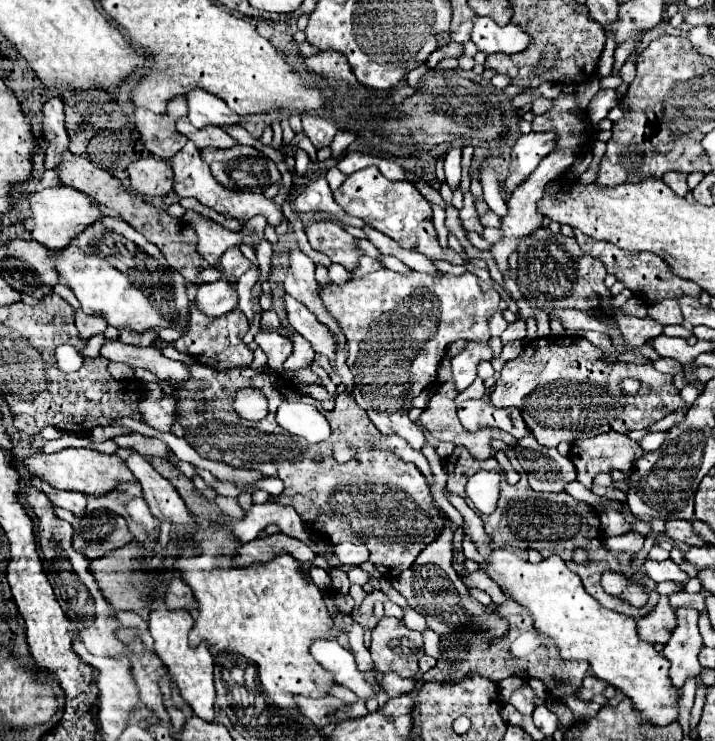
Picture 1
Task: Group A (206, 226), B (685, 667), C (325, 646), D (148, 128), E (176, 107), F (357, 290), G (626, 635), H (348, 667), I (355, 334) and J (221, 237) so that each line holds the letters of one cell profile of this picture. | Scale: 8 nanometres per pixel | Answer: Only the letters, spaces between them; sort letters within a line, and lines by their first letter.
A J
B
C H
D E
F I
G

